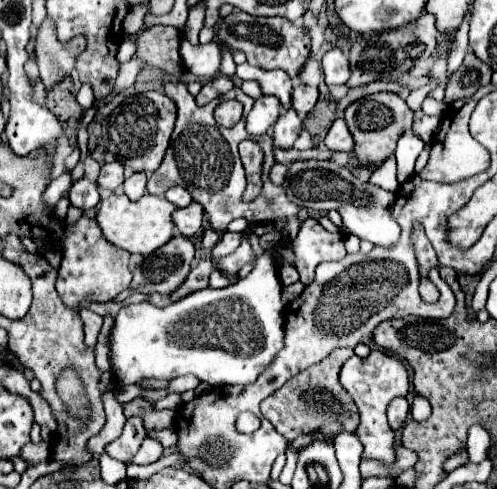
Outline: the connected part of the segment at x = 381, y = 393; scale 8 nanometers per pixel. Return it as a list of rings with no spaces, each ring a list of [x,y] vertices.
[[[371,351],[369,357],[365,357],[365,359],[353,355],[343,365],[339,381],[347,389],[347,393],[355,399],[359,415],[361,415],[361,425],[357,429],[357,437],[365,447],[363,457],[379,459],[383,463],[393,461],[395,459],[395,449],[393,449],[395,433],[387,423],[385,409],[391,399],[409,393],[409,375],[407,375],[407,369],[403,367],[403,363],[383,351]]]

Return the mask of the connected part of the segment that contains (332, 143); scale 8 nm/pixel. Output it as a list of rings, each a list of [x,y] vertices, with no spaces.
[[[335,119],[335,123],[331,125],[327,137],[325,137],[325,145],[331,149],[331,151],[351,151],[353,149],[353,137],[347,129],[347,123],[345,119]]]

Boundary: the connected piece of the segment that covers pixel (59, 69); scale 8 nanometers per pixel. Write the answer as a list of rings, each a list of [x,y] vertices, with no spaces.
[[[45,19],[35,39],[35,53],[37,53],[41,81],[49,87],[55,85],[61,77],[69,75],[73,71],[75,55],[85,51],[85,47],[87,47],[85,35],[73,37],[71,45],[59,45],[53,21]]]

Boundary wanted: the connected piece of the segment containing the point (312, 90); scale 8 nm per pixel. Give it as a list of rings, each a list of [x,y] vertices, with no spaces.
[[[295,83],[293,85],[293,109],[303,117],[307,115],[315,103],[317,103],[317,97],[319,97],[319,91],[317,87],[309,87],[305,83]]]

